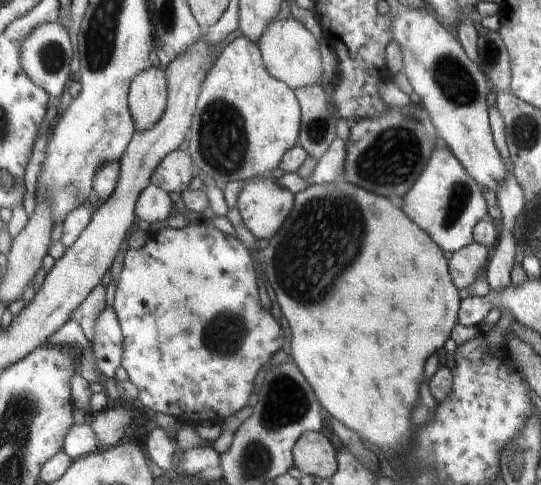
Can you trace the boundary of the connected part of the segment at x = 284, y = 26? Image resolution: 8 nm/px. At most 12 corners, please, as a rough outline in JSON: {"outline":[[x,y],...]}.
{"outline":[[292,17],[259,42],[272,78],[292,90],[320,83],[319,42]]}

